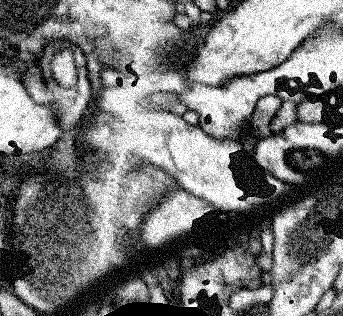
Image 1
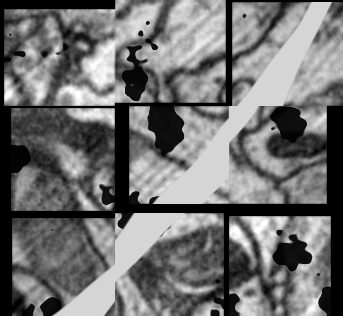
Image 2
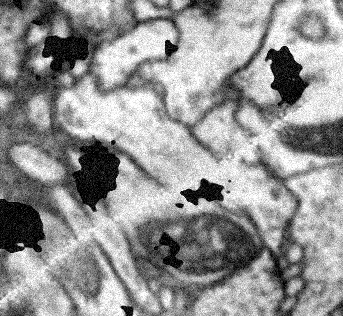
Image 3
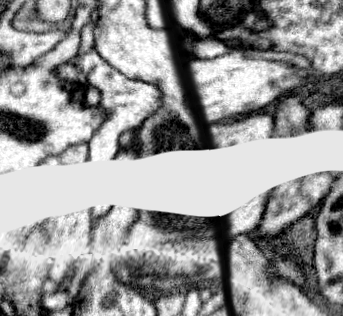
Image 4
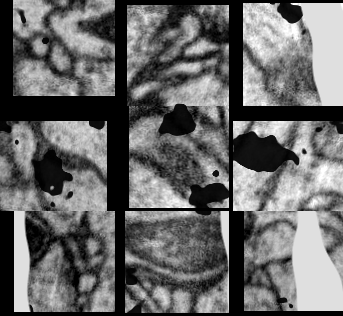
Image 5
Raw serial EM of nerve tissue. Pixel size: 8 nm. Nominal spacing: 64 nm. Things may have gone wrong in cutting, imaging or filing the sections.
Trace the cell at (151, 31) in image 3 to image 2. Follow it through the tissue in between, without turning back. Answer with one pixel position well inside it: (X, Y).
(104, 68)

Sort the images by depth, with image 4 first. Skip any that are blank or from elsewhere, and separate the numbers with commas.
4, 5, 3, 2, 1

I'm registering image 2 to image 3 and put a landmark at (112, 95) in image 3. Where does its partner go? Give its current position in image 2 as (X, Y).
(108, 89)

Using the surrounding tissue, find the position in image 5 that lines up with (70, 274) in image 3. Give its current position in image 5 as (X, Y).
(171, 173)

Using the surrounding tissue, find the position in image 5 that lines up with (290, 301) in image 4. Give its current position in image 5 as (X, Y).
(141, 159)

